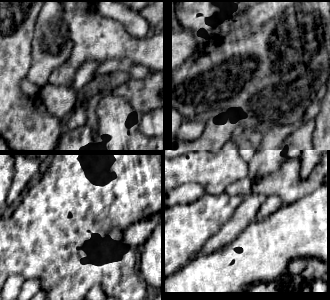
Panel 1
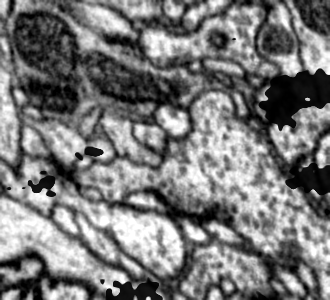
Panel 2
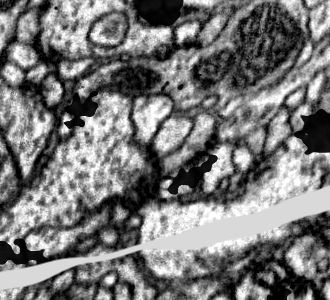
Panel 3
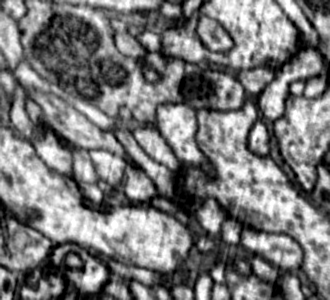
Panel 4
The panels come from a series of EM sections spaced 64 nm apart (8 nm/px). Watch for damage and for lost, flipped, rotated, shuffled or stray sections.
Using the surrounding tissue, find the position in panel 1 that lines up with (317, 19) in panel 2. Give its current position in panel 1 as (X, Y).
(10, 21)

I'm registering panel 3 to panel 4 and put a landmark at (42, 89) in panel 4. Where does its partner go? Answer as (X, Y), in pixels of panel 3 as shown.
(284, 79)

